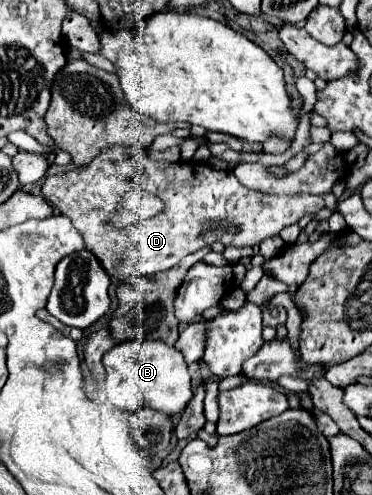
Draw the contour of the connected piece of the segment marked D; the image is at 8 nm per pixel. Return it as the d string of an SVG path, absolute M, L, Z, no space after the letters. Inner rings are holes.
M123 145L105 147L103 153L99 153L85 169L49 175L41 187L41 193L49 205L57 207L65 217L71 219L75 229L81 231L81 235L85 237L85 247L103 263L105 271L111 277L115 277L113 273L119 273L119 271L123 275L128 274L135 278L167 271L173 265L177 265L183 257L187 257L189 253L195 253L197 249L203 249L203 247L211 245L213 241L223 241L223 245L233 245L233 247L253 247L253 245L259 245L267 237L279 235L281 229L285 229L293 223L299 223L301 217L305 217L309 213L317 213L325 207L323 197L319 197L319 195L307 195L307 193L269 195L269 193L261 193L261 191L247 189L245 185L241 185L233 173L215 171L207 163L155 161L155 159L145 157L141 151L137 151L137 149L129 151L129 147L123 147ZM127 187L141 187L145 191L141 191L141 189L127 191ZM111 211L115 211L115 213L109 219L109 225L119 227L119 229L127 227L127 231L115 231L115 229L105 225L107 215L111 215ZM133 223L141 223L141 225L129 227Z

